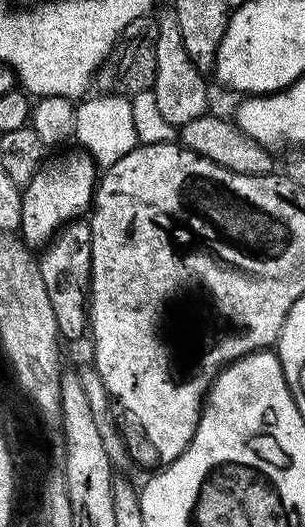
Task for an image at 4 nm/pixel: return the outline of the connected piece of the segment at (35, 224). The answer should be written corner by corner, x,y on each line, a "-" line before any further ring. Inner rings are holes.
73,147
70,153
61,153
58,157
52,157
50,156
42,164
35,179
31,179
31,183
24,186
21,195
19,233
24,244
29,247
48,246
60,230
69,222
78,220
93,204
93,191
97,188
99,180
99,166
91,154
80,147

